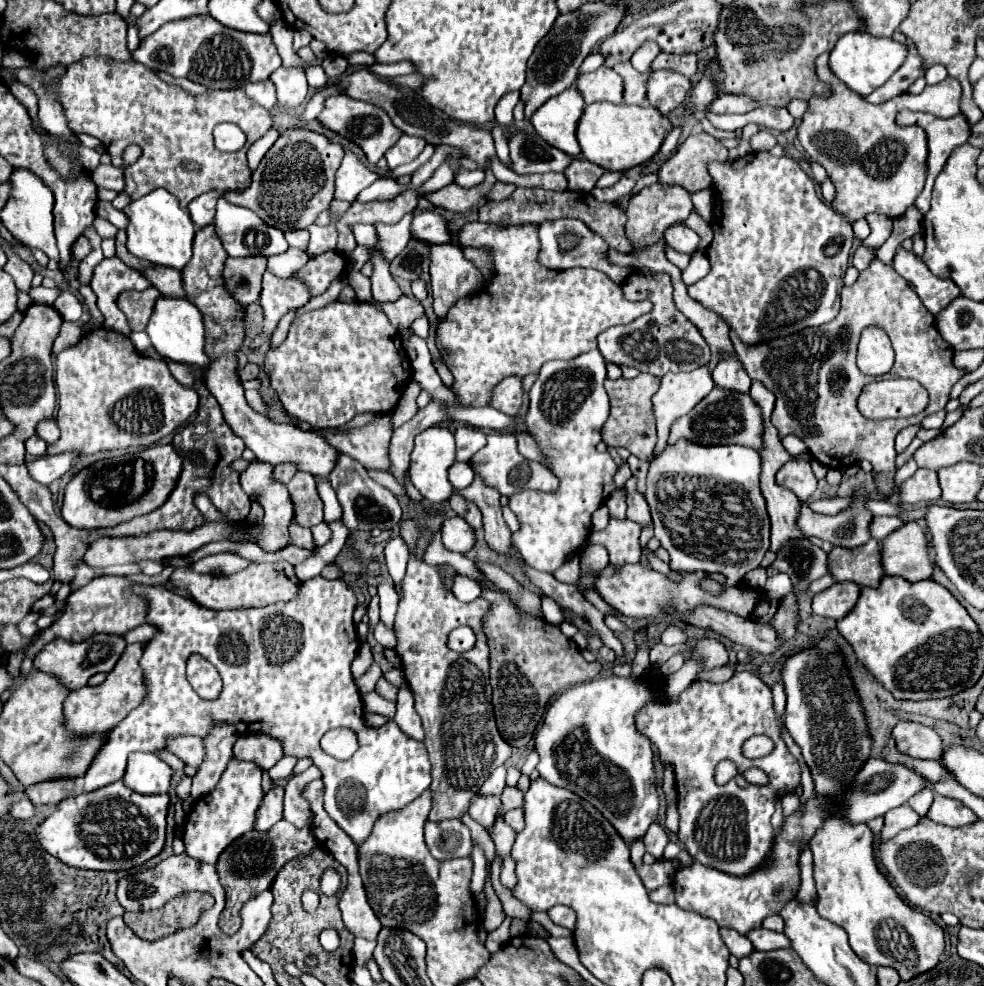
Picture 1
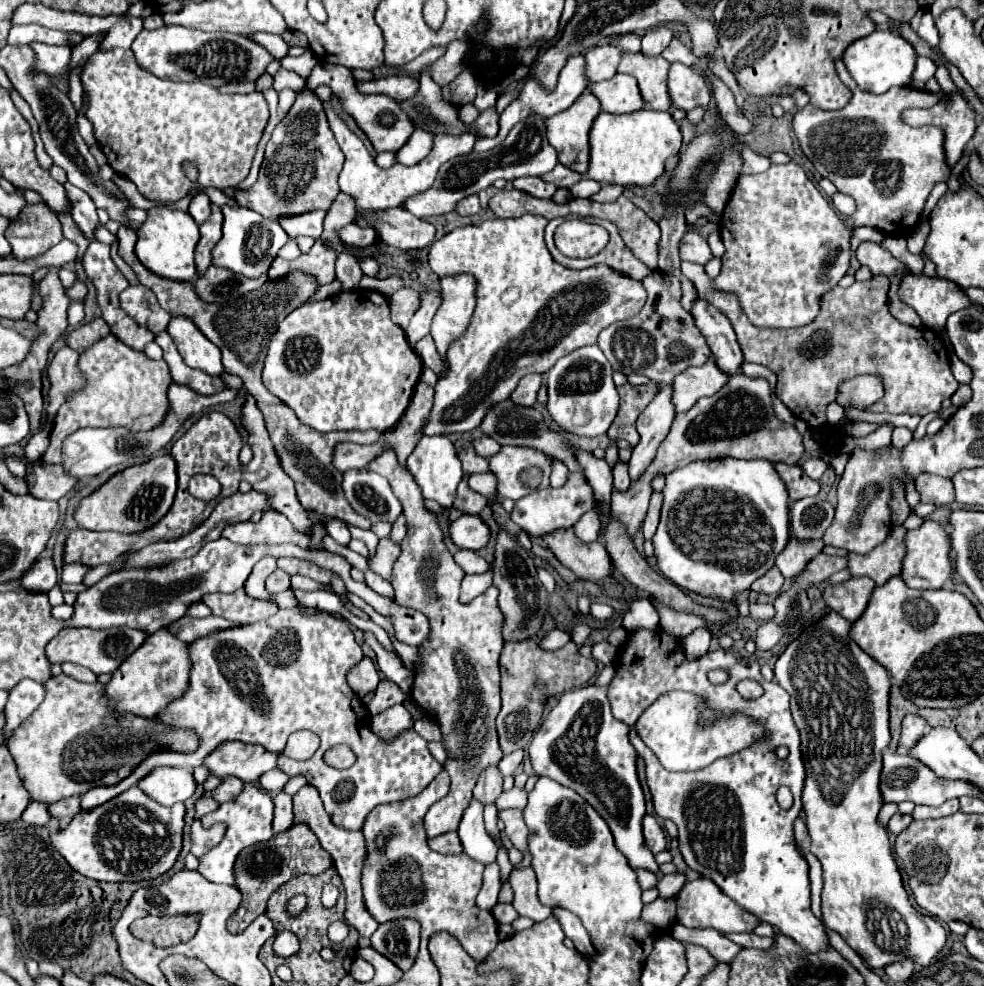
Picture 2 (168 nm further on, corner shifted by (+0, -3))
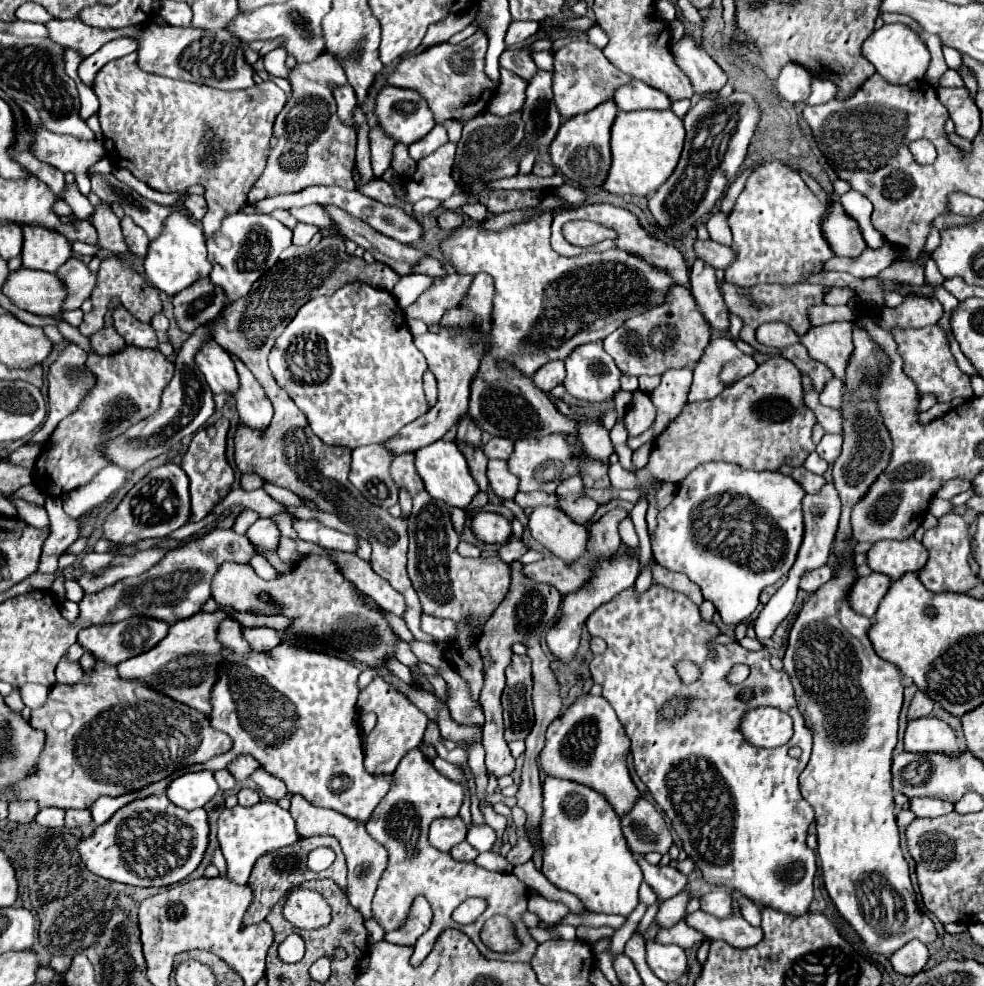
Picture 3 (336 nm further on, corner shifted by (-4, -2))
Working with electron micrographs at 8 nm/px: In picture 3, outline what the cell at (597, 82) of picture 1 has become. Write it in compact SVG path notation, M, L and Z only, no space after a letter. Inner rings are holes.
M632 80L630 84L620 86L620 90L616 90L616 94L614 94L614 102L616 102L618 110L624 110L624 112L644 110L644 108L666 110L672 106L670 98L664 92L644 84L640 80Z

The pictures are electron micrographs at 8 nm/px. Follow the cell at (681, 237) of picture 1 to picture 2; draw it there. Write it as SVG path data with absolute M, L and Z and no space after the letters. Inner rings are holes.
M686 233L680 241L680 259L706 265L712 259L712 251L706 239L702 239L698 233Z

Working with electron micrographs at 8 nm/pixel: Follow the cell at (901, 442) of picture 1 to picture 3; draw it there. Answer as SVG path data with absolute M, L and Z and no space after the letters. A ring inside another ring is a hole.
M950 402L936 403L929 410L926 410L926 412L922 412L922 414L920 414L920 422L932 422L932 420L942 417L950 409Z

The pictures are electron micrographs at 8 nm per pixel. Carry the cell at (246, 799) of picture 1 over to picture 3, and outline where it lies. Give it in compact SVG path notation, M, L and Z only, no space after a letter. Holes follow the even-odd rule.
M262 800L250 808L244 808L244 806L234 806L230 810L224 808L224 812L218 818L218 840L220 840L220 848L222 848L222 854L228 864L226 878L230 878L236 884L248 882L250 870L260 856L264 856L272 850L290 846L298 838L300 838L300 834L296 832L296 822L294 822L292 814L282 810L276 802Z

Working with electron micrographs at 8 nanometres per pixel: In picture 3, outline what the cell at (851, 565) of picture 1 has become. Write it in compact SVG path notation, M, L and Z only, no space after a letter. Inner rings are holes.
M908 538L902 542L882 540L868 552L868 566L874 572L882 572L892 580L898 580L906 572L918 572L928 562L928 550L916 540Z

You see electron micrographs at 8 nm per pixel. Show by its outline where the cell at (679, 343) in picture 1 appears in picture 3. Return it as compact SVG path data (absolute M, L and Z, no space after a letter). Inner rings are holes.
M676 284L668 292L664 304L626 320L624 326L612 332L602 344L604 350L614 358L622 374L660 376L664 370L672 366L694 366L704 354L708 342L710 342L710 326L700 314L700 308L696 306L688 286Z

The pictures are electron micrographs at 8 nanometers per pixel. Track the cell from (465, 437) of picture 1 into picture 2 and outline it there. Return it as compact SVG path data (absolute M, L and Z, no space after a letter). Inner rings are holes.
M488 435L480 437L480 439L474 439L472 441L472 447L474 451L480 455L480 457L490 457L494 455L496 451L500 451L500 445L494 441L494 439L488 439Z

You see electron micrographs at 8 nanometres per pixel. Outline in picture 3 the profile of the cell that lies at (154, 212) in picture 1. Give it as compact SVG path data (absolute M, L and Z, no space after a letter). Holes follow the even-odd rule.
M172 214L166 220L162 236L150 242L148 254L144 260L144 270L146 270L146 278L158 290L166 292L168 296L176 296L184 288L192 286L196 280L208 278L212 272L212 264L206 254L206 242L204 242L202 228L182 214Z

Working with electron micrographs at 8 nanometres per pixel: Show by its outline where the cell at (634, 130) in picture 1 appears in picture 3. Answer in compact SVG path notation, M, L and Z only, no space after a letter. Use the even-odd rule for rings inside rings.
M672 110L618 112L612 126L612 170L602 188L618 196L648 196L656 192L674 172L684 136L682 120Z

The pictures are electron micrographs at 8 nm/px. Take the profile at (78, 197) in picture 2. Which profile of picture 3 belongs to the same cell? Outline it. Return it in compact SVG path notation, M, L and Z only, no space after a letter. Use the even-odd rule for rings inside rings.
M14 100L14 102L20 106L20 110L22 110L24 118L26 118L28 130L34 132L34 142L32 142L32 146L30 146L32 154L34 154L40 162L58 166L58 170L62 170L62 172L74 172L74 174L76 174L76 184L80 186L80 192L82 192L82 194L88 194L88 192L90 192L90 178L86 176L88 166L92 166L96 160L100 160L104 148L102 148L98 142L94 142L94 140L88 142L88 140L80 140L80 138L76 138L76 136L70 136L70 134L56 134L56 132L46 130L44 124L42 124L42 118L38 116L38 112L36 112L34 106L30 106L28 102L18 102L18 100Z

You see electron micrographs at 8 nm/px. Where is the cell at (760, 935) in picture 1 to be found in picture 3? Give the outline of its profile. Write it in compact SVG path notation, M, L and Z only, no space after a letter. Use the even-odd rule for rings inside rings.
M736 896L732 900L732 916L730 918L720 920L720 918L708 916L702 910L696 910L686 916L686 924L692 926L694 930L702 932L710 940L724 940L732 946L756 946L756 942L760 942L760 938L762 938L760 928L750 926L744 920Z

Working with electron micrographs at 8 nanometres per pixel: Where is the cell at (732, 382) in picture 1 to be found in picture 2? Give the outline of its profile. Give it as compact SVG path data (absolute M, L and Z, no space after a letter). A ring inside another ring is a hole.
M700 299L696 301L696 307L692 307L692 317L712 349L716 367L726 375L738 373L744 359L742 359L740 343L736 341L736 335L728 319L724 319L720 311L714 311L714 307L708 307L708 303Z

